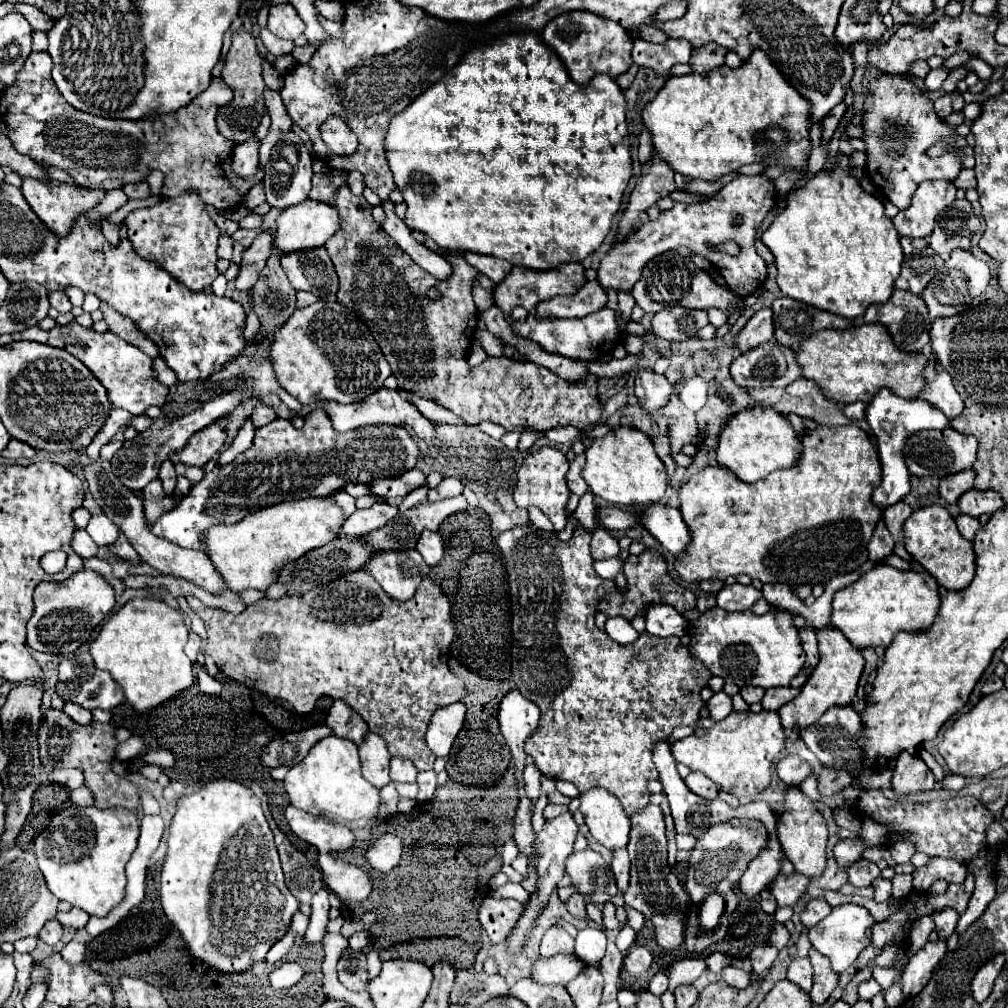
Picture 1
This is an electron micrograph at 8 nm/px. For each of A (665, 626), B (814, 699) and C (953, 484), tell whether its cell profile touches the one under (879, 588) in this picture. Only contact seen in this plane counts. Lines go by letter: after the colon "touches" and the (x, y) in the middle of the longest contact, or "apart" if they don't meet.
A: apart
B: touches (845, 637)
C: apart

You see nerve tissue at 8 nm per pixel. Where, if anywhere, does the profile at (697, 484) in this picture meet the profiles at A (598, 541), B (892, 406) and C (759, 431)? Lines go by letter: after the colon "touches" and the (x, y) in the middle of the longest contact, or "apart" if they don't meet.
A: apart
B: touches (880, 475)
C: touches (766, 475)

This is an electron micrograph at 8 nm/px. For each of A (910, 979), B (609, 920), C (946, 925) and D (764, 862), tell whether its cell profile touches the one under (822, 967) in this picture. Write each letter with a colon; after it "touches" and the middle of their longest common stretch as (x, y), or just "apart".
A: apart
B: apart
C: apart
D: apart

